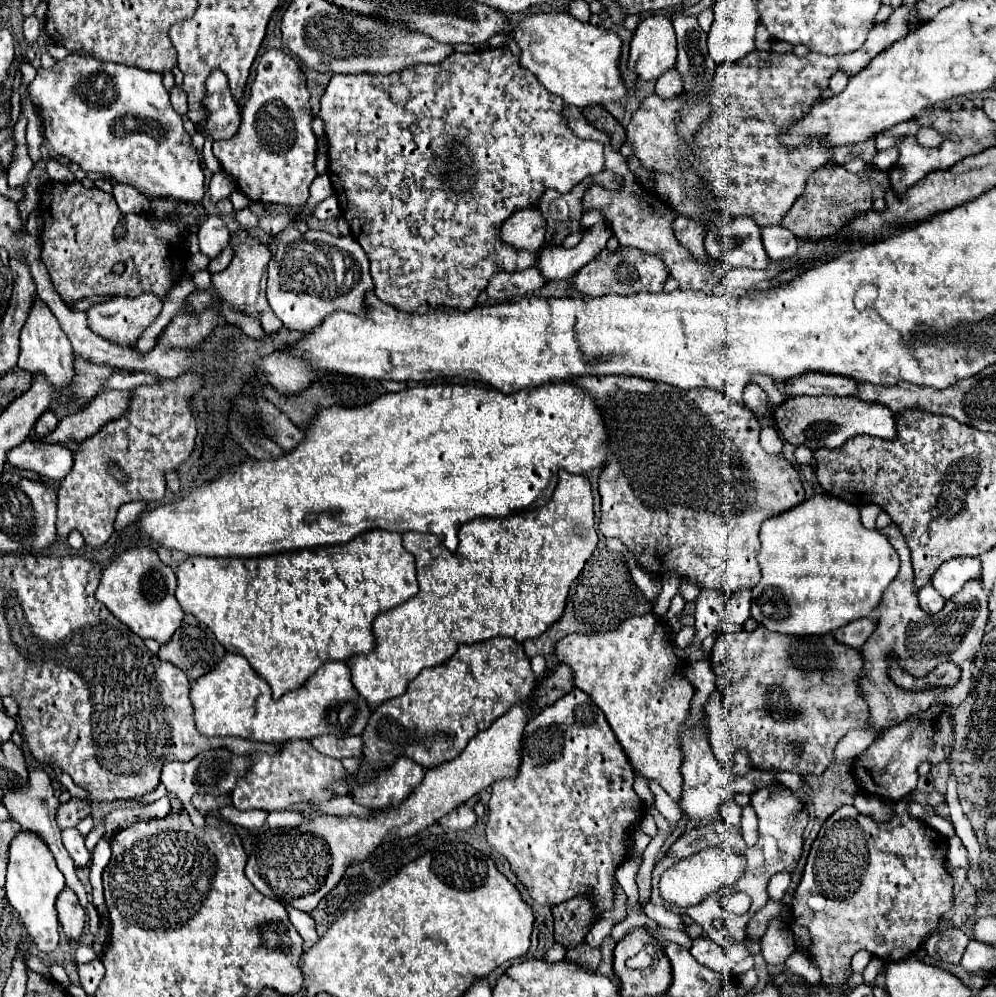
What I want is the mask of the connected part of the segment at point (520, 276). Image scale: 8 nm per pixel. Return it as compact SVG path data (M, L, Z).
M536 267L516 271L516 273L500 271L498 275L490 279L486 293L490 299L502 301L502 299L512 299L512 297L524 297L528 293L534 293L542 285L546 285L546 279Z

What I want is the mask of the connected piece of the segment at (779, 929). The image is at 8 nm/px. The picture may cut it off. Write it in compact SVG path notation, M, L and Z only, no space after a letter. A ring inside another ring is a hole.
M774 919L770 923L770 927L764 933L764 937L760 939L760 943L762 943L762 957L772 967L782 965L796 951L792 933L784 927L784 923L780 919Z

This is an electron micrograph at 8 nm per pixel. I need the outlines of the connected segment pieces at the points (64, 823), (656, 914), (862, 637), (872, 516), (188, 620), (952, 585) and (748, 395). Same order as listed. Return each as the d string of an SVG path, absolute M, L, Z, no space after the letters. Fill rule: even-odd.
M72 797L68 803L60 805L58 813L56 813L56 821L60 825L60 829L66 829L66 827L76 827L84 817L88 817L92 811L90 807L90 801L86 799L78 799L78 797Z
M644 903L644 913L648 915L648 917L652 917L652 919L656 919L662 927L670 927L670 929L684 929L684 923L682 923L682 919L674 913L674 911L670 911L668 907L662 907L662 905L654 905L654 903Z
M864 617L864 619L852 621L840 627L838 631L834 631L834 639L838 639L838 643L846 643L848 647L860 649L866 643L866 639L872 635L874 629L876 629L876 621Z
M868 505L868 507L862 507L860 513L862 513L862 525L872 529L876 523L876 517L882 513L882 509L878 509L876 505Z
M184 615L180 629L158 651L162 661L178 665L190 681L212 671L224 657L224 647L194 615Z
M954 557L936 569L932 575L932 585L944 599L950 599L964 587L964 583L978 579L980 569L980 559L976 557Z
M750 383L746 389L744 389L744 405L754 411L754 413L772 413L774 407L766 407L766 393L762 391L762 387Z

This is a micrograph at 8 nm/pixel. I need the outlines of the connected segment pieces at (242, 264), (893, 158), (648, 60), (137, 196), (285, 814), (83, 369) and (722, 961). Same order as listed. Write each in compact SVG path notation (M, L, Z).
M236 231L232 235L230 245L234 247L234 257L232 263L228 265L228 269L224 269L222 273L212 275L212 283L218 291L218 297L212 297L208 291L194 291L188 301L190 301L190 309L194 313L202 313L206 307L210 307L214 301L226 299L232 307L256 317L261 323L265 332L277 332L282 327L282 322L274 315L272 309L268 307L266 301L266 277L268 277L268 261L270 261L270 247L266 247L266 243L254 239L248 235L248 231Z
M894 147L894 149L878 151L878 153L876 153L876 157L872 159L872 165L874 165L876 169L888 171L888 169L892 169L892 167L896 165L896 161L898 161L898 149Z
M648 15L644 17L632 37L630 43L630 57L628 57L628 69L638 75L640 81L658 81L668 69L672 69L676 63L676 35L672 21L664 15Z
M116 183L112 189L112 195L114 195L122 215L146 212L150 209L150 201L138 189L132 189L124 183Z
M272 811L268 813L268 827L278 829L278 827L298 827L304 821L300 813L294 811Z
M80 357L74 359L74 369L76 369L76 375L74 375L72 389L76 391L76 395L72 399L80 399L80 401L94 399L96 393L102 391L104 381L114 373L114 369L108 365L98 367Z
M698 937L698 939L692 939L692 949L690 949L692 957L710 967L710 969L716 969L718 973L744 973L746 969L752 969L752 963L754 963L754 957L748 955L744 961L740 963L734 963L732 959L728 959L722 951L720 945L712 943L708 937Z

